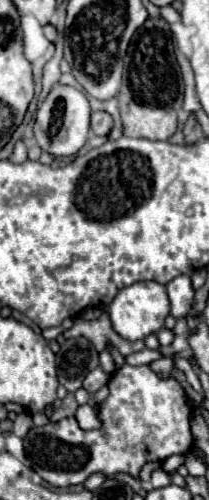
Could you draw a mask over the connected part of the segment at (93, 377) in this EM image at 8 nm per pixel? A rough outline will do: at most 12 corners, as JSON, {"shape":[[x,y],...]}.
{"shape":[[95,368],[85,376],[83,388],[97,392],[107,380],[103,368]]}

